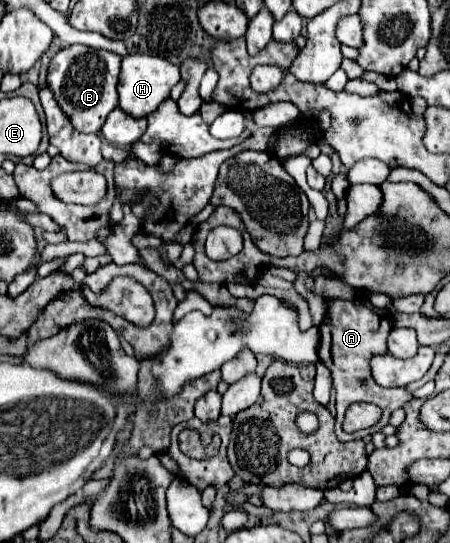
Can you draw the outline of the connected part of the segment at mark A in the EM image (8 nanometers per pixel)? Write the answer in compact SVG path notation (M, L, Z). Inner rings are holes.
M334 300L328 306L328 316L326 320L330 322L330 340L322 342L322 348L318 348L320 362L328 366L334 378L334 390L336 390L336 436L342 442L361 440L368 434L364 430L364 435L350 435L342 430L342 418L344 412L350 404L354 402L370 402L382 408L382 418L376 426L372 427L372 434L381 431L386 424L390 414L396 408L402 408L408 400L412 400L412 394L406 392L404 388L380 388L370 374L370 358L372 356L384 355L387 353L387 338L390 328L392 328L392 316L388 310L378 310L376 312L358 300Z

